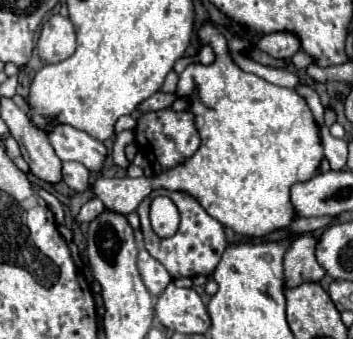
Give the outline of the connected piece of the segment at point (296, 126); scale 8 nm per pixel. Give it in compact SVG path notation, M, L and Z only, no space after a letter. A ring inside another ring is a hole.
M212 24L202 26L200 42L210 44L214 48L216 60L210 66L190 64L180 74L180 82L176 90L178 96L192 100L190 110L196 114L196 128L202 136L202 144L198 152L192 158L188 158L184 164L178 164L174 170L160 174L160 176L98 178L92 184L92 192L96 198L104 202L106 208L114 212L130 214L154 188L182 190L182 192L192 194L212 218L216 218L218 222L222 222L224 226L232 228L234 232L242 236L262 238L274 230L288 228L296 218L296 210L290 202L290 186L296 182L310 180L314 172L320 168L320 162L324 158L314 116L308 104L304 102L304 98L296 90L274 86L254 74L242 72L232 62L224 36Z

